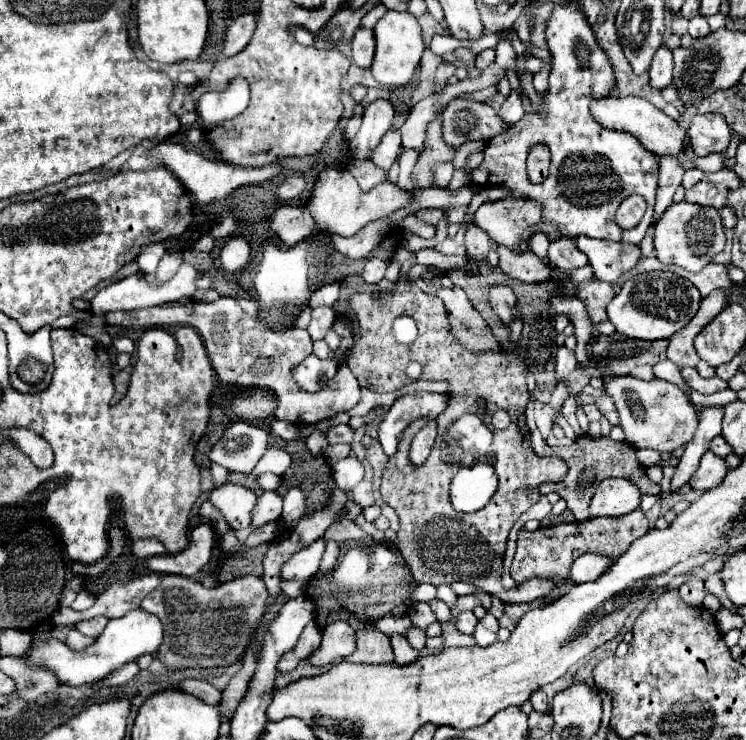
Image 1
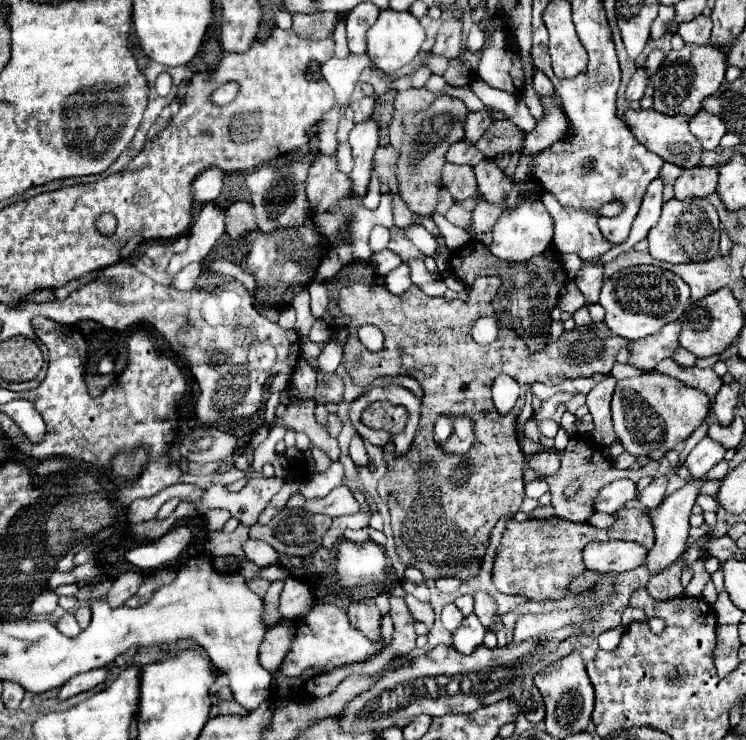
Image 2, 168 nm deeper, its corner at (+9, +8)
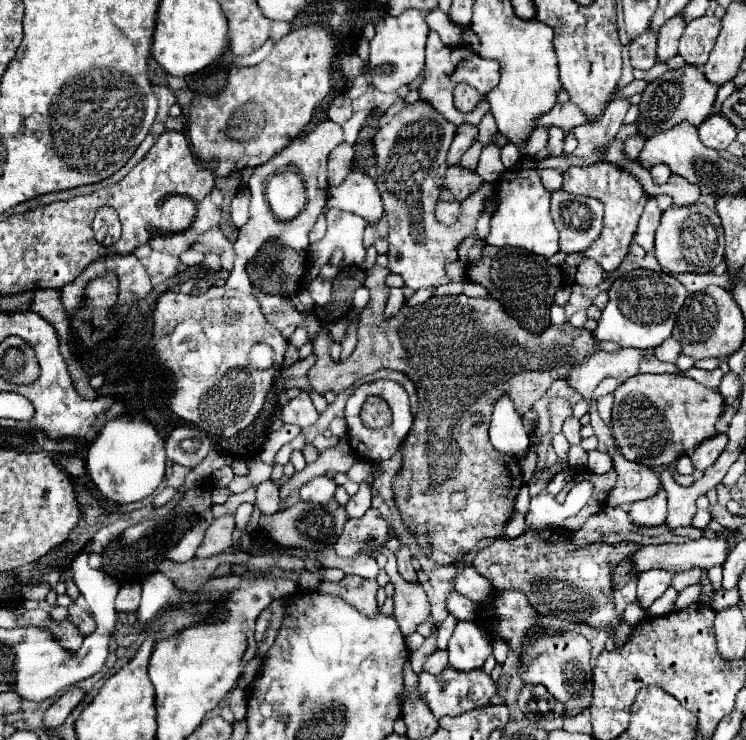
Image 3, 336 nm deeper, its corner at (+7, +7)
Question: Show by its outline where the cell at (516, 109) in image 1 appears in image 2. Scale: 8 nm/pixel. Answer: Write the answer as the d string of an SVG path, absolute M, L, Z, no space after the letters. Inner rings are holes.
M482 110L482 112L478 112L478 114L468 114L466 116L466 126L464 126L464 140L466 142L470 142L470 144L476 144L478 140L480 140L480 136L486 132L486 128L492 124L492 120L490 120L490 114L492 114L492 110Z

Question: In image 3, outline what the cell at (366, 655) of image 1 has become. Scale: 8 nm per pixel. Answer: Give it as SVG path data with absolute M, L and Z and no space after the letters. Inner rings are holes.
M344 575L338 583L322 581L316 591L324 595L342 597L346 603L350 603L354 609L358 609L366 617L374 617L378 613L378 603L376 603L378 583L364 579L360 575Z

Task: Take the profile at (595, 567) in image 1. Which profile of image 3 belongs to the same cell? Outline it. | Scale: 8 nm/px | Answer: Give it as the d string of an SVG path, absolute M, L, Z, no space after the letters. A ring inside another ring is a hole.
M700 539L684 545L664 543L664 545L644 545L634 555L630 555L632 565L636 565L638 573L648 569L668 569L668 571L684 571L684 569L710 569L714 565L722 565L726 561L726 543L722 539Z

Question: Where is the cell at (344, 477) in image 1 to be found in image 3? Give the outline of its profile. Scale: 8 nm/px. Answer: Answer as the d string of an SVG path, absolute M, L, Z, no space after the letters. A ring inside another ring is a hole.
M320 475L320 477L314 477L312 481L308 481L300 489L300 499L306 503L328 503L334 497L334 491L336 491L334 479Z

